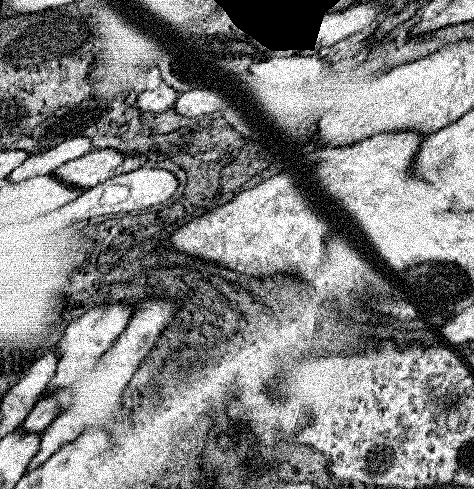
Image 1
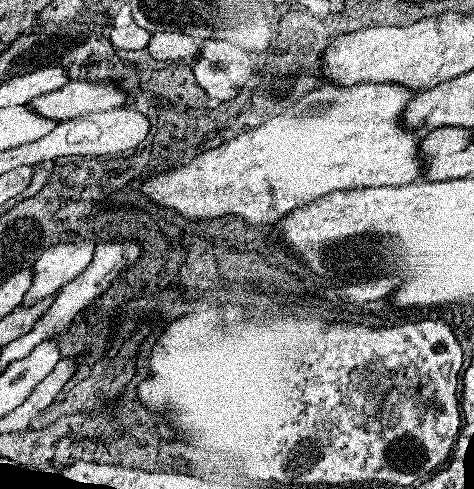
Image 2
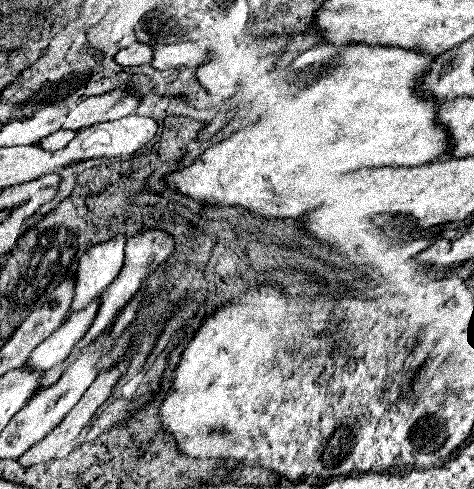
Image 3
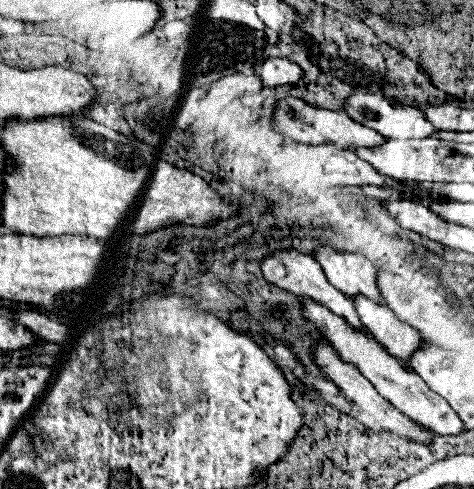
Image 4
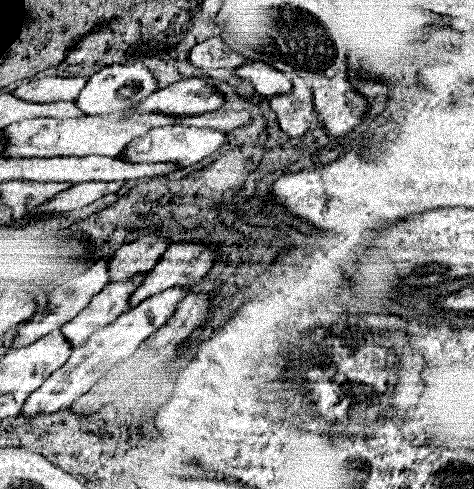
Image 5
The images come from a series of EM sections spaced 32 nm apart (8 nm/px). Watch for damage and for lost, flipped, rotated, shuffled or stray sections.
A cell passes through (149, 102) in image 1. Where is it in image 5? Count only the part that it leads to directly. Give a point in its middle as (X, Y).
(211, 55)

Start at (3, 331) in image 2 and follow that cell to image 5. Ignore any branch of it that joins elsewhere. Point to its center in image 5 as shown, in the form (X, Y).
(105, 307)

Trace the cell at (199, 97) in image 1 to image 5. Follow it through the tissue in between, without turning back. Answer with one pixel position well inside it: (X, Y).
(268, 80)

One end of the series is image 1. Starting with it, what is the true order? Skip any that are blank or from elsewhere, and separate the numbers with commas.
1, 2, 3, 4, 5

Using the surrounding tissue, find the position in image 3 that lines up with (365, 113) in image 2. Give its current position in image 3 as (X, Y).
(359, 83)

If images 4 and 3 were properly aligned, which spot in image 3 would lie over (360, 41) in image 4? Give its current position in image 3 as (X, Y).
(53, 59)

